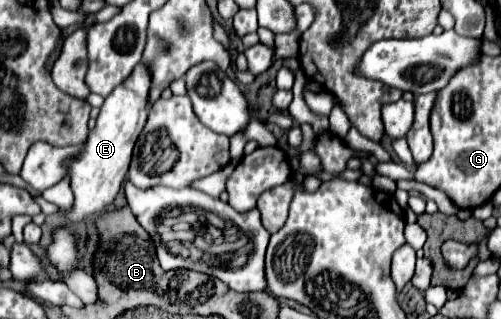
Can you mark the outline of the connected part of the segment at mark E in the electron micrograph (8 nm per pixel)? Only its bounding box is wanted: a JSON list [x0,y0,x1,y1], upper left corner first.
[59,64,149,226]

